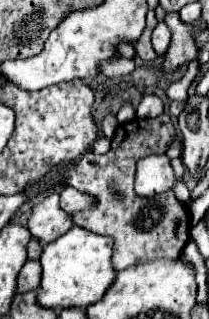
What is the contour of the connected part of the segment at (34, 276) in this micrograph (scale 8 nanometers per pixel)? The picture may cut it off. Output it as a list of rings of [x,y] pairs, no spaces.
[[[27,261],[17,275],[17,293],[27,293],[37,289],[37,281],[41,281],[41,265],[39,261]]]

